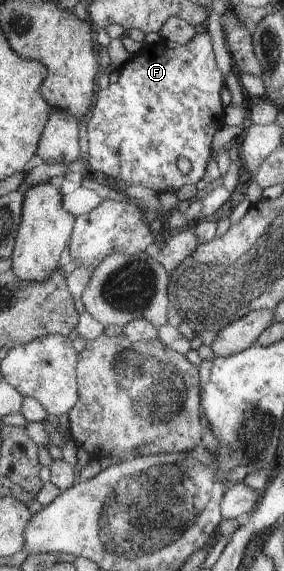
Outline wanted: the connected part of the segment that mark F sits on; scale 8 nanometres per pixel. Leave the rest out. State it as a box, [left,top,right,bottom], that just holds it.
[86,32,225,194]

